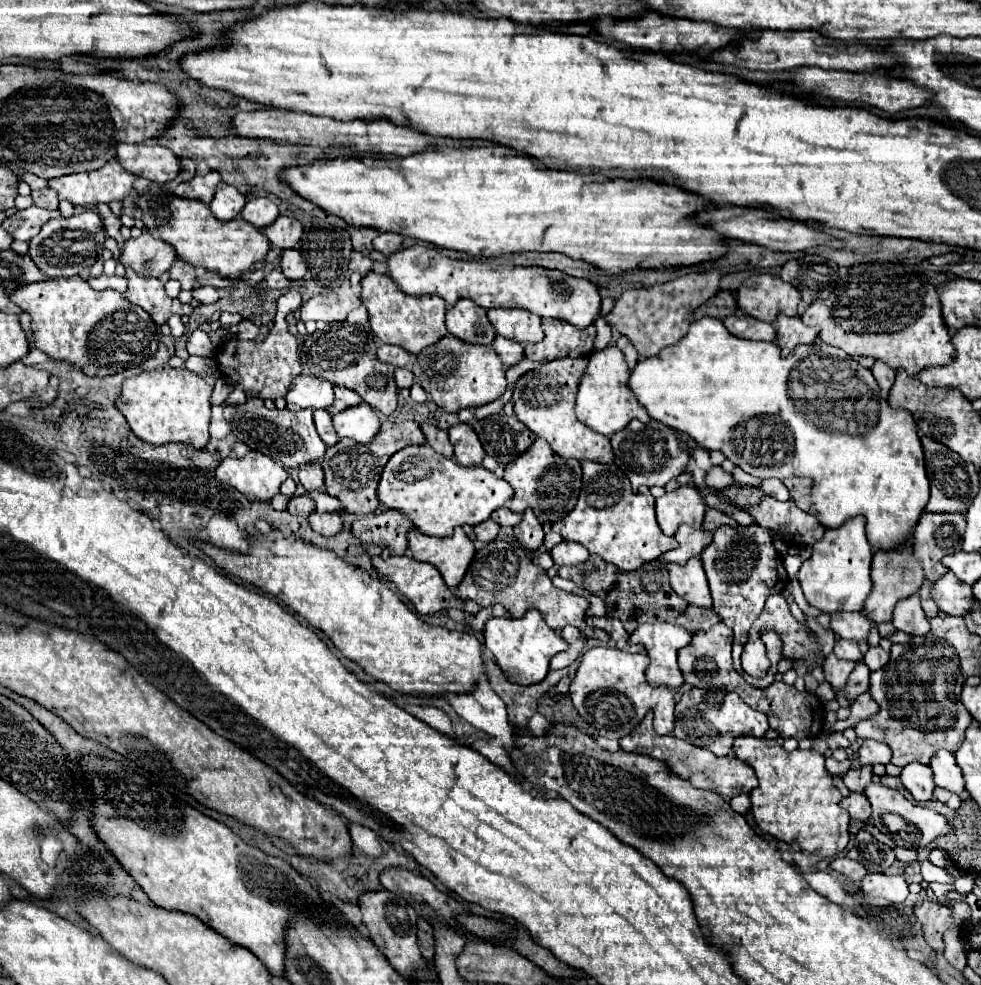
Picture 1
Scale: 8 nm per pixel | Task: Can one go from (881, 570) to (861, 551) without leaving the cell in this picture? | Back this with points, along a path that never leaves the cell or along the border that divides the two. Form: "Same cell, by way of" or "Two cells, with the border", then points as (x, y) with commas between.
Two cells, with the border (862, 612), (865, 600), (872, 592), (873, 587), (871, 562), (874, 551)

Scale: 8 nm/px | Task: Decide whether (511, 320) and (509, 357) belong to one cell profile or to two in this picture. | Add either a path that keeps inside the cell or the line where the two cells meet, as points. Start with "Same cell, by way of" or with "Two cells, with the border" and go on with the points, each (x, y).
Two cells, with the border (497, 334), (501, 335), (502, 337), (507, 337), (508, 339), (518, 341), (518, 343), (521, 343), (524, 346)

